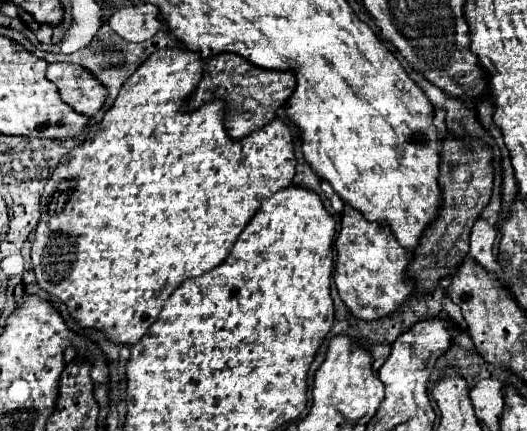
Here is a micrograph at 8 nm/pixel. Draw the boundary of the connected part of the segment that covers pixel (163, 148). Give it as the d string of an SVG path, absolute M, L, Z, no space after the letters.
M177 46L177 48L157 50L155 54L151 54L147 62L143 62L125 80L125 84L119 90L119 96L115 98L115 104L105 112L103 120L91 126L87 132L87 138L79 146L75 146L67 156L61 158L59 166L53 170L49 182L45 184L45 192L41 198L41 220L39 220L35 242L31 248L37 284L49 294L61 298L67 304L71 316L83 328L105 330L105 336L111 342L135 344L137 340L141 340L147 328L159 316L163 302L173 294L173 290L177 290L179 284L185 282L187 278L201 276L213 270L215 266L219 266L231 252L241 230L259 210L261 202L273 196L277 190L289 186L295 176L297 162L293 152L293 132L281 120L271 120L261 130L251 132L247 138L233 140L233 138L227 138L227 130L223 124L223 116L225 116L223 102L205 102L199 110L183 110L183 102L187 102L187 94L195 90L201 76L203 76L203 58L197 52L183 50L183 46Z

